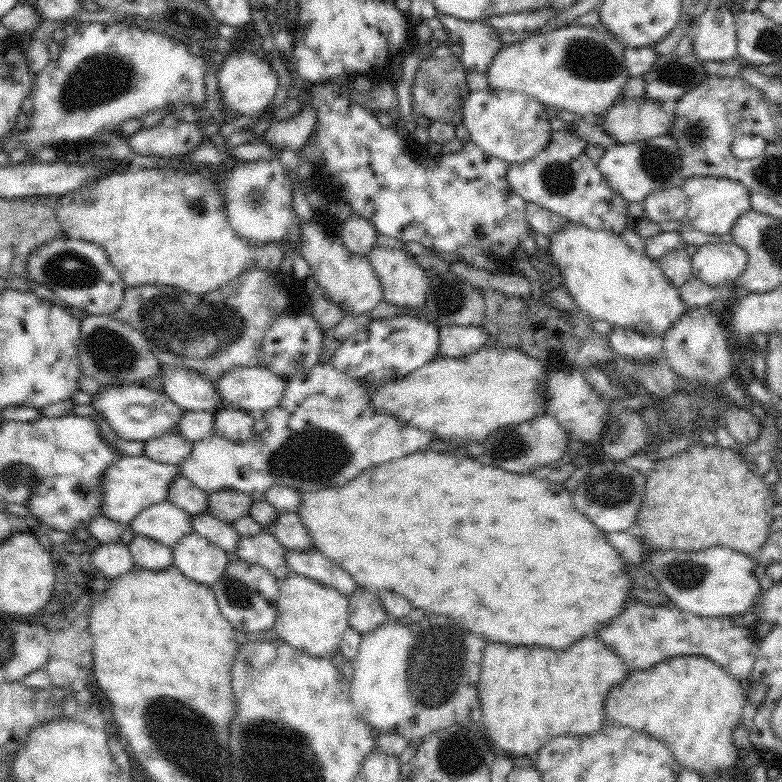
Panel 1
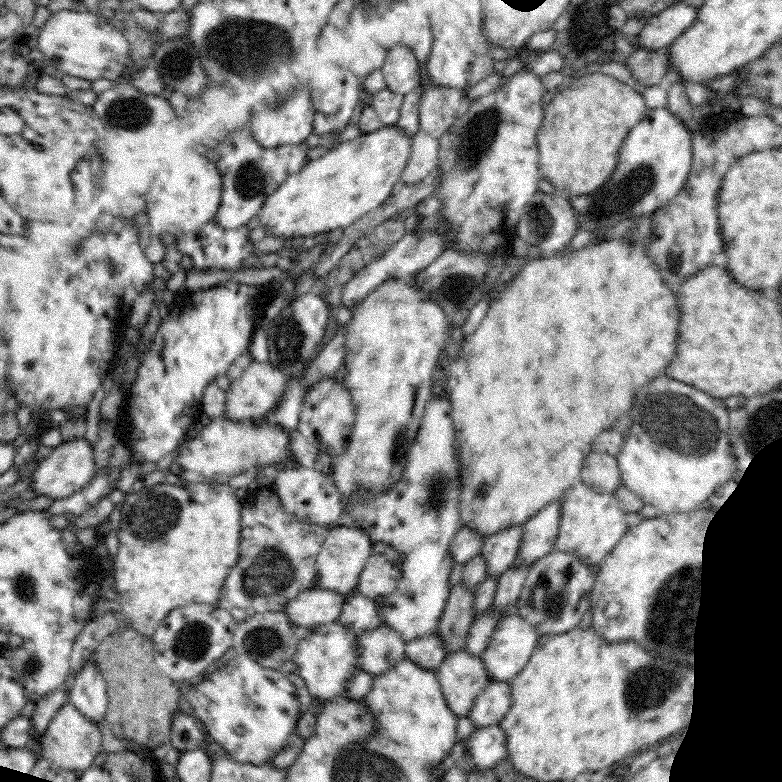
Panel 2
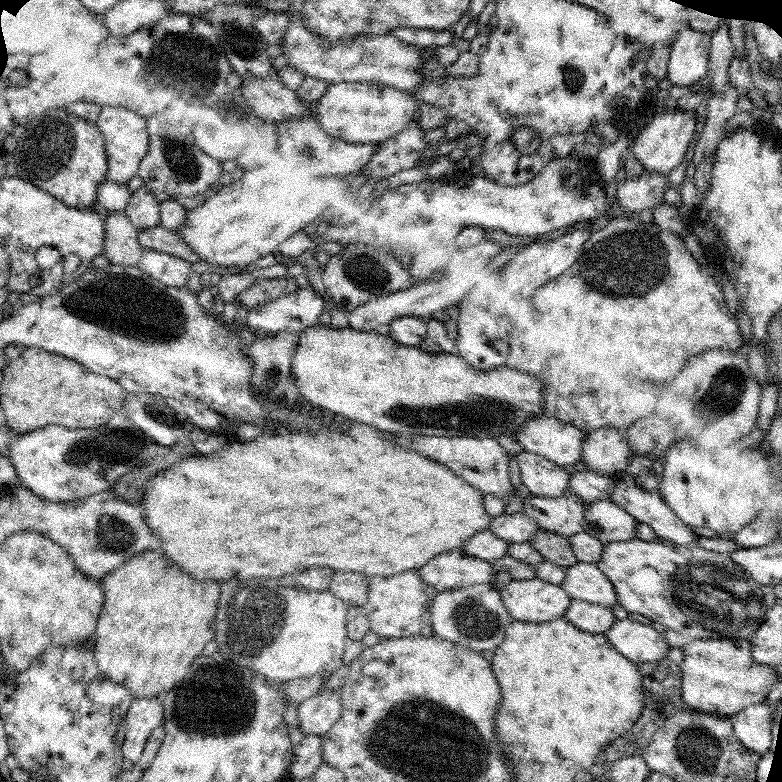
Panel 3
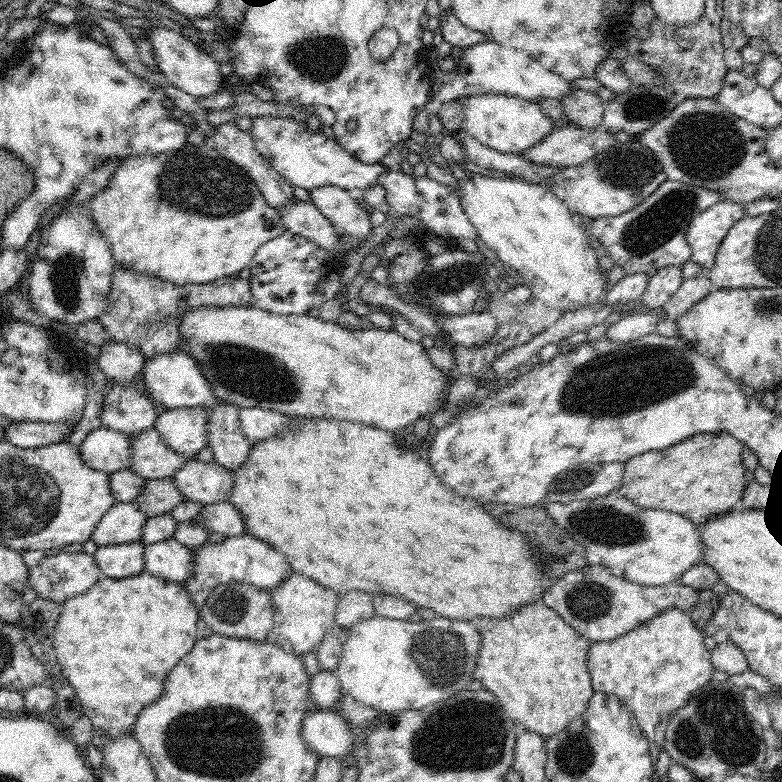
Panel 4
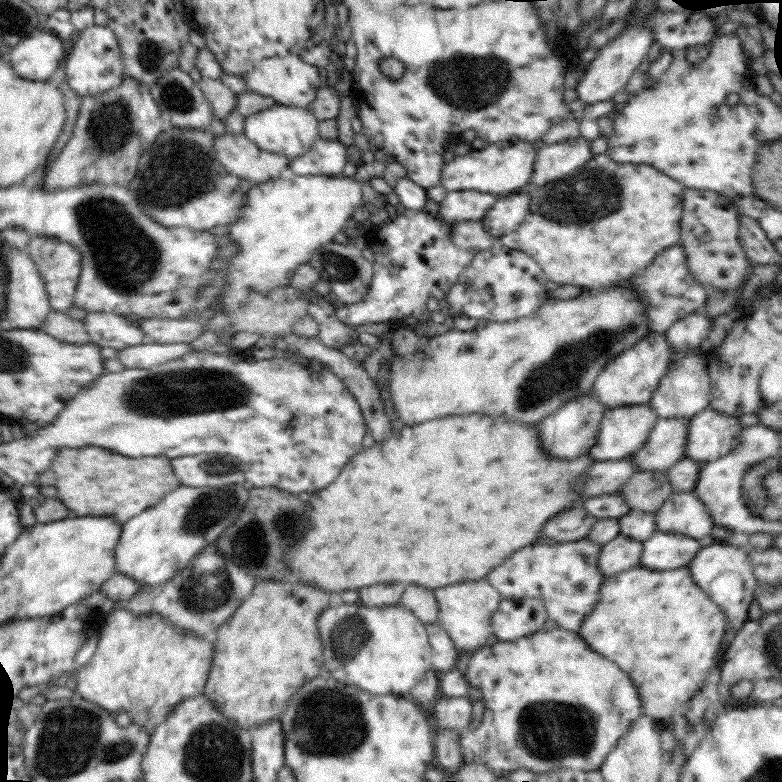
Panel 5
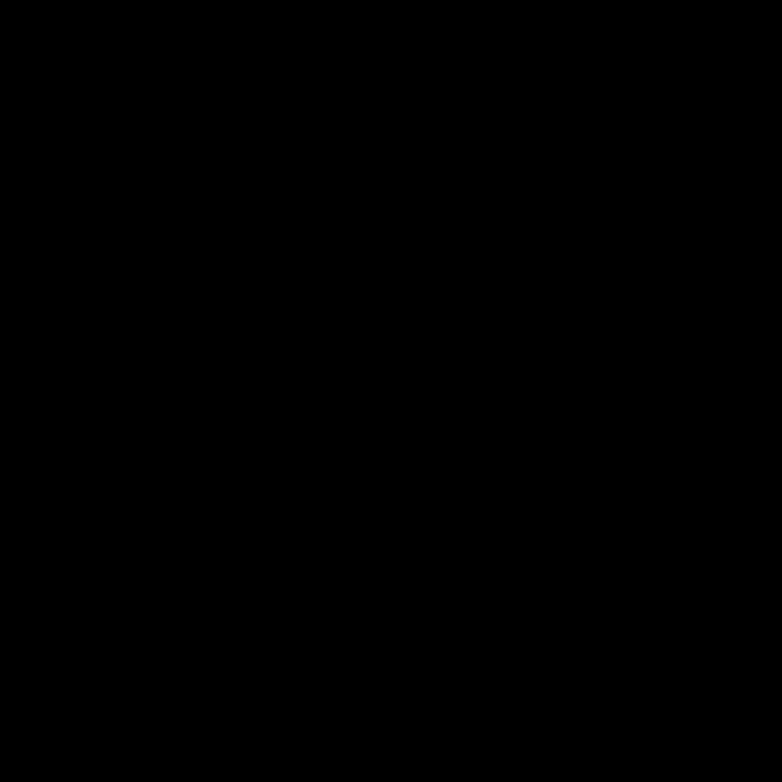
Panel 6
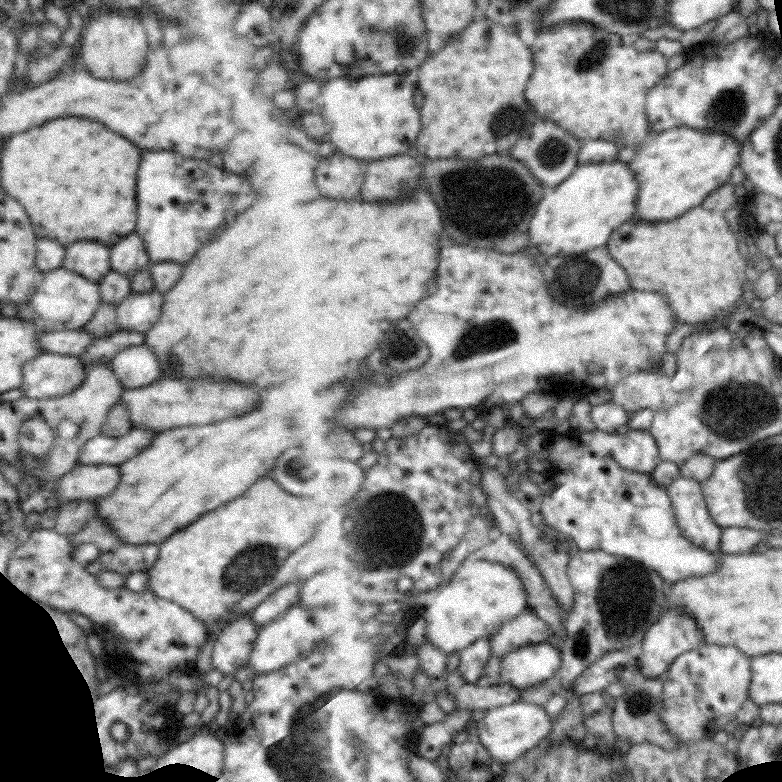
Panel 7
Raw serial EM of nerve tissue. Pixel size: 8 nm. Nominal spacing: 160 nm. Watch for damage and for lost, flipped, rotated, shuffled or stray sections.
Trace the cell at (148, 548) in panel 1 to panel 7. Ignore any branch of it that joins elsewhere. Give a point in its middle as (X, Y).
(90, 259)

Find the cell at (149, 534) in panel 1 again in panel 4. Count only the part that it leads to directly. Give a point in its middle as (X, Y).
(123, 524)

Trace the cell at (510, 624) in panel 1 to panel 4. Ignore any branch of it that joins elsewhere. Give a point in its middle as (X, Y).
(402, 532)

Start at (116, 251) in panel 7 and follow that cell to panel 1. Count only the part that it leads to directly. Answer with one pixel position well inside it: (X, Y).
(199, 558)

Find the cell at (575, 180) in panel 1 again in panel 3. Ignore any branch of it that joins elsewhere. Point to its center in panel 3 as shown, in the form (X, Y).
(305, 151)

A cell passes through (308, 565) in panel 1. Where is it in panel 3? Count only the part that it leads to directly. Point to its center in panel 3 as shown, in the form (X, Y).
(459, 568)

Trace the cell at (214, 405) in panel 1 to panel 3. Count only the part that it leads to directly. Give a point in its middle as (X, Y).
(606, 452)

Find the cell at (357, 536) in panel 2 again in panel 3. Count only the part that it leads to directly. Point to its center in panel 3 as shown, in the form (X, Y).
(559, 443)

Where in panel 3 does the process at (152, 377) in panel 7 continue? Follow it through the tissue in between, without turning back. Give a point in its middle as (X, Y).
(537, 475)

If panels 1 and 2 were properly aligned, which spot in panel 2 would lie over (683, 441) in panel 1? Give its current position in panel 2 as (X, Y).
(521, 144)

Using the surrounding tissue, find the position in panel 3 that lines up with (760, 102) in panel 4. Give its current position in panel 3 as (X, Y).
(154, 8)

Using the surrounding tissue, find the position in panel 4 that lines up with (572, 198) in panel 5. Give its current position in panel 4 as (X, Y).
(215, 190)

